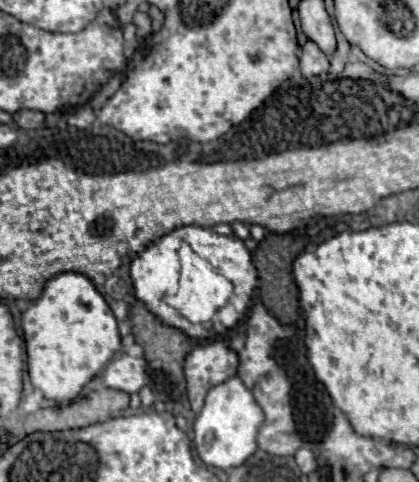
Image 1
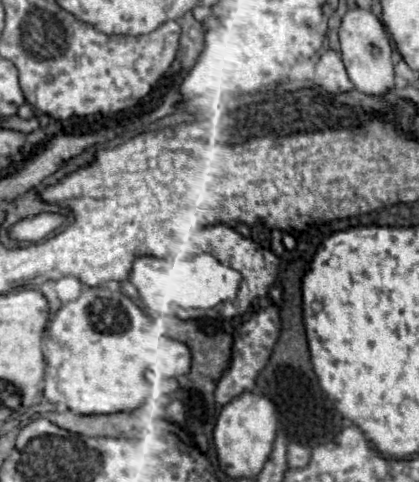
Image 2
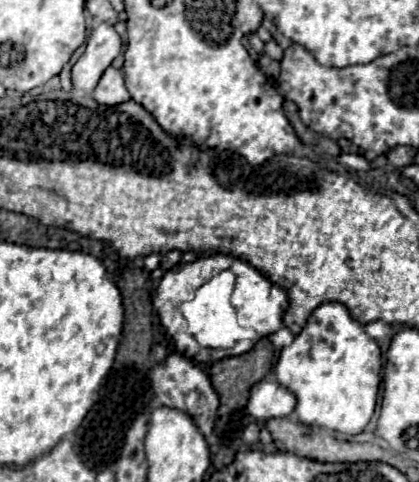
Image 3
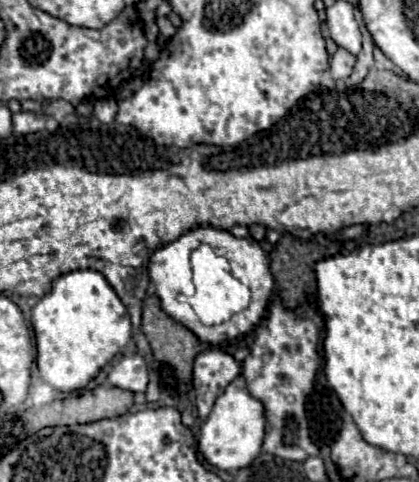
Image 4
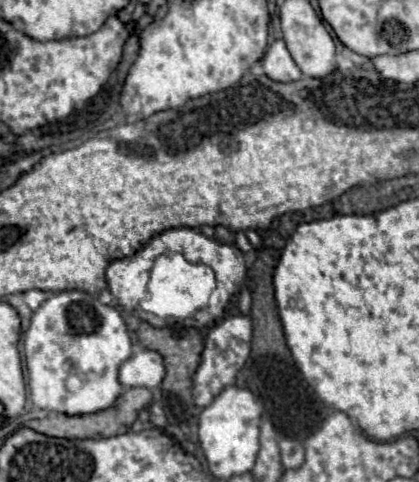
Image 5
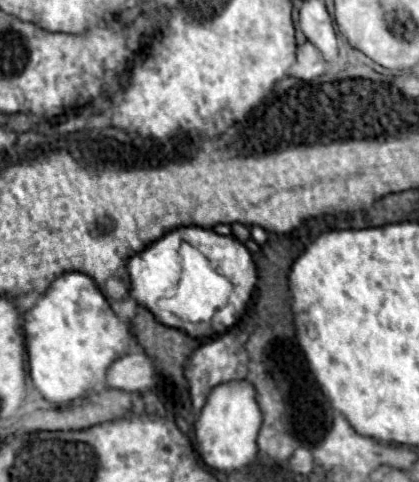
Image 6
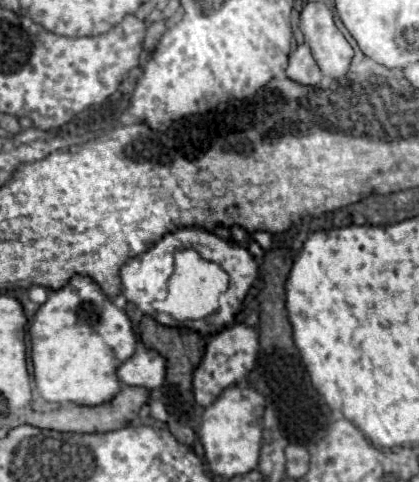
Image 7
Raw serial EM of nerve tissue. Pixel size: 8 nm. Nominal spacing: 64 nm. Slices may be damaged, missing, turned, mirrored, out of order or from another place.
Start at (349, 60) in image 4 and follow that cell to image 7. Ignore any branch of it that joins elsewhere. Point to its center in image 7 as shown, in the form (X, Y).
(302, 68)

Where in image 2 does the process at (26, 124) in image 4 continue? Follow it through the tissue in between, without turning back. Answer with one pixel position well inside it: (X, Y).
(5, 144)

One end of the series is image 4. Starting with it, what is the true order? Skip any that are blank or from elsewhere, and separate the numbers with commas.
4, 1, 6, 3, 7, 5, 2

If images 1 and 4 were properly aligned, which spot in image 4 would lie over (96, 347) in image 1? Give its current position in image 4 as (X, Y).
(108, 344)

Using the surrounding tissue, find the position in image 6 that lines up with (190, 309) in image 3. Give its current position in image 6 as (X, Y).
(220, 283)

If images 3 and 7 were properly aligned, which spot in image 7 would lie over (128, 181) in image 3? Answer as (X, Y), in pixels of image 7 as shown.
(286, 157)

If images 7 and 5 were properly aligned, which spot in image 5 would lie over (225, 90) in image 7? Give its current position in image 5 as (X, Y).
(206, 88)

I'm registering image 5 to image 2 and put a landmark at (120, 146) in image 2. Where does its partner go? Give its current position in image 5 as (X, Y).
(77, 149)

